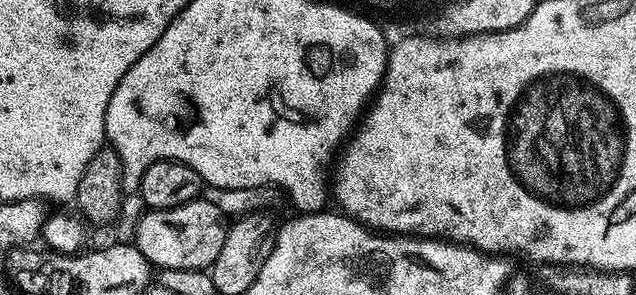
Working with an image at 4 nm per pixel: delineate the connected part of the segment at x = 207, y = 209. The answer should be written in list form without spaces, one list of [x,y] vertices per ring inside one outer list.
[[[197,198],[170,209],[145,211],[136,227],[135,246],[149,265],[157,269],[173,268],[190,270],[191,268],[211,269],[212,263],[222,251],[222,242],[226,242],[229,225],[224,224],[225,213],[214,210],[211,199]]]

